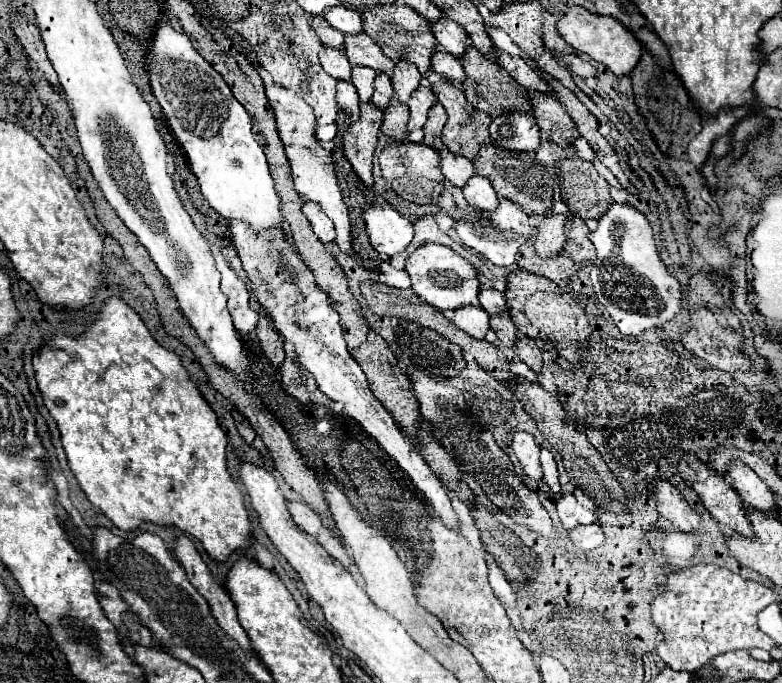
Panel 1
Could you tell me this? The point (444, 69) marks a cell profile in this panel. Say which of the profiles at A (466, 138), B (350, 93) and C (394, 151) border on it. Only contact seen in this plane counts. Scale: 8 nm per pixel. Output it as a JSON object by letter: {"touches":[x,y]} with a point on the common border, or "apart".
{"A":{"touches":[445,78]},"B":"apart","C":"apart"}

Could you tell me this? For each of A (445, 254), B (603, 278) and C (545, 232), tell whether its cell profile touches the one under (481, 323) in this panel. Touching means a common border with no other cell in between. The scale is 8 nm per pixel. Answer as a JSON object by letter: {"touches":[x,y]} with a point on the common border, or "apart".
{"A":{"touches":[466,306]},"B":"apart","C":"apart"}

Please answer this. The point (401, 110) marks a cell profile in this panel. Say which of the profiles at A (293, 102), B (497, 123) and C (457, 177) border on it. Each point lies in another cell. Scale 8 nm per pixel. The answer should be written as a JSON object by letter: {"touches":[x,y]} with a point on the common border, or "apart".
{"A":"apart","B":"apart","C":"apart"}

